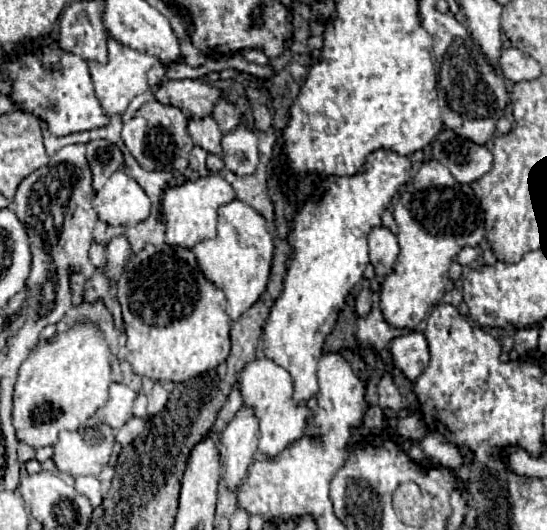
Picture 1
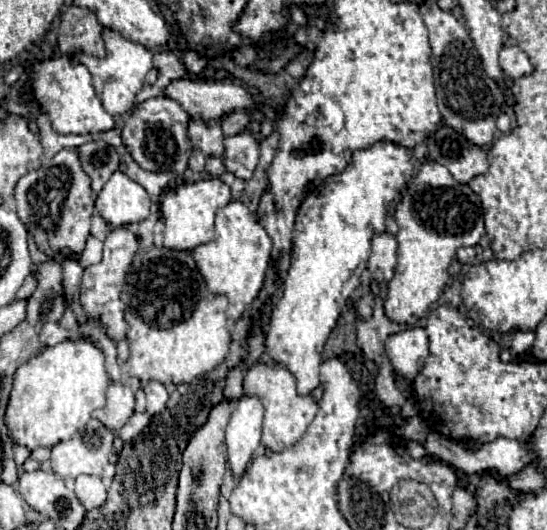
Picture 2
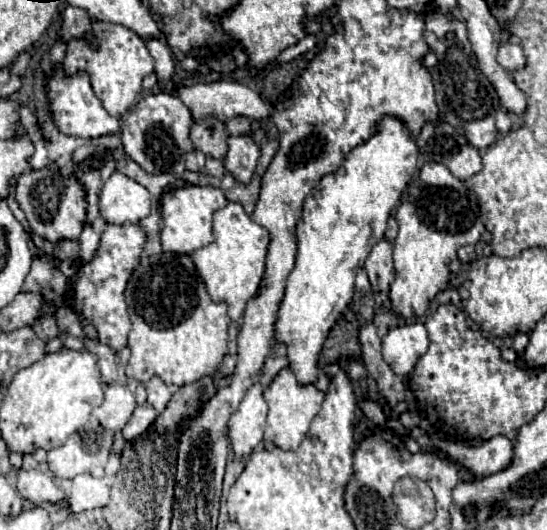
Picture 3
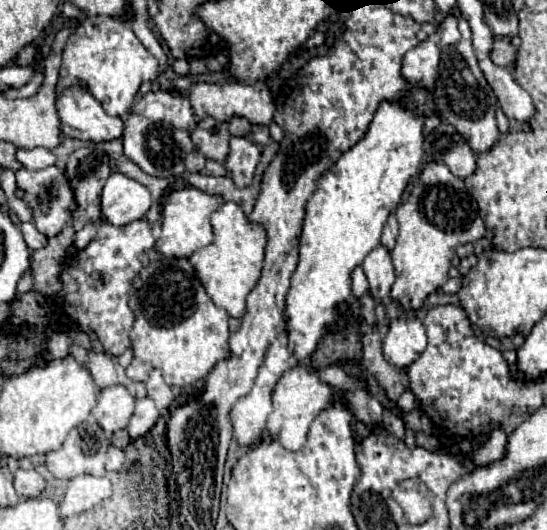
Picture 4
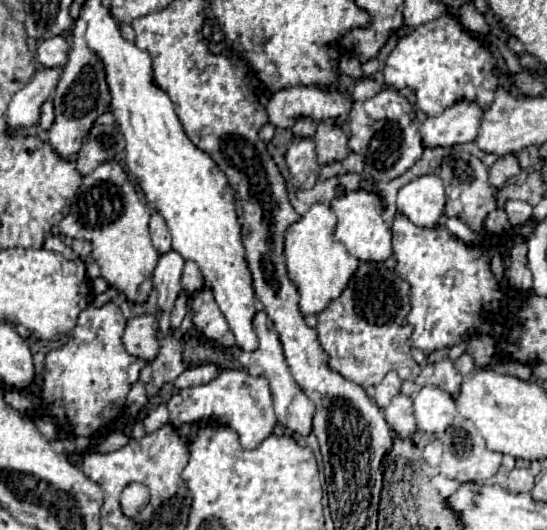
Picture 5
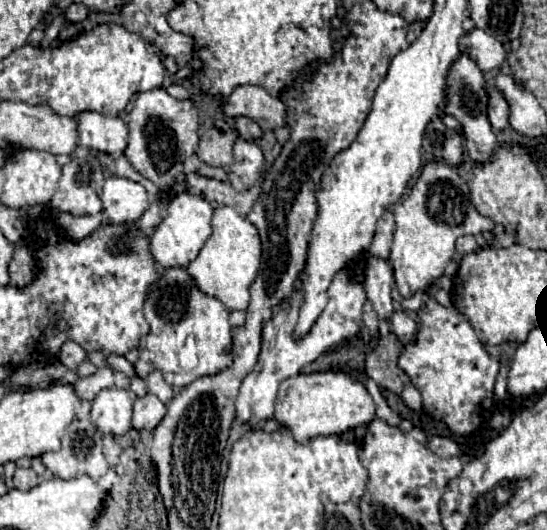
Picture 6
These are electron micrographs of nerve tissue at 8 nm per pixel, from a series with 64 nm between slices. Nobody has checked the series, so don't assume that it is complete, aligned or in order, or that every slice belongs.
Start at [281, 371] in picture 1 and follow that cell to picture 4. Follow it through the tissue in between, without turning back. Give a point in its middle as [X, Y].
[300, 396]

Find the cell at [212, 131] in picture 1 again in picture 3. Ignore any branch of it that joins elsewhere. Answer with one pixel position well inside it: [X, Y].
[210, 137]

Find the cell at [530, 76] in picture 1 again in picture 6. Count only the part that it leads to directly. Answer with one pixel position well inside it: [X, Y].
[489, 55]

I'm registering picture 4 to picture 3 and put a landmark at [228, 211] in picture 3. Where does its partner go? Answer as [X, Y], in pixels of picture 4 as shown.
[228, 211]

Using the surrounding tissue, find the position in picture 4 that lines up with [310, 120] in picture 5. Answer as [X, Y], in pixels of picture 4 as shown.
[236, 120]

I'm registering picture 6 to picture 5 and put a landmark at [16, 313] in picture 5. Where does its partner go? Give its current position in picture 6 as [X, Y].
[530, 313]

